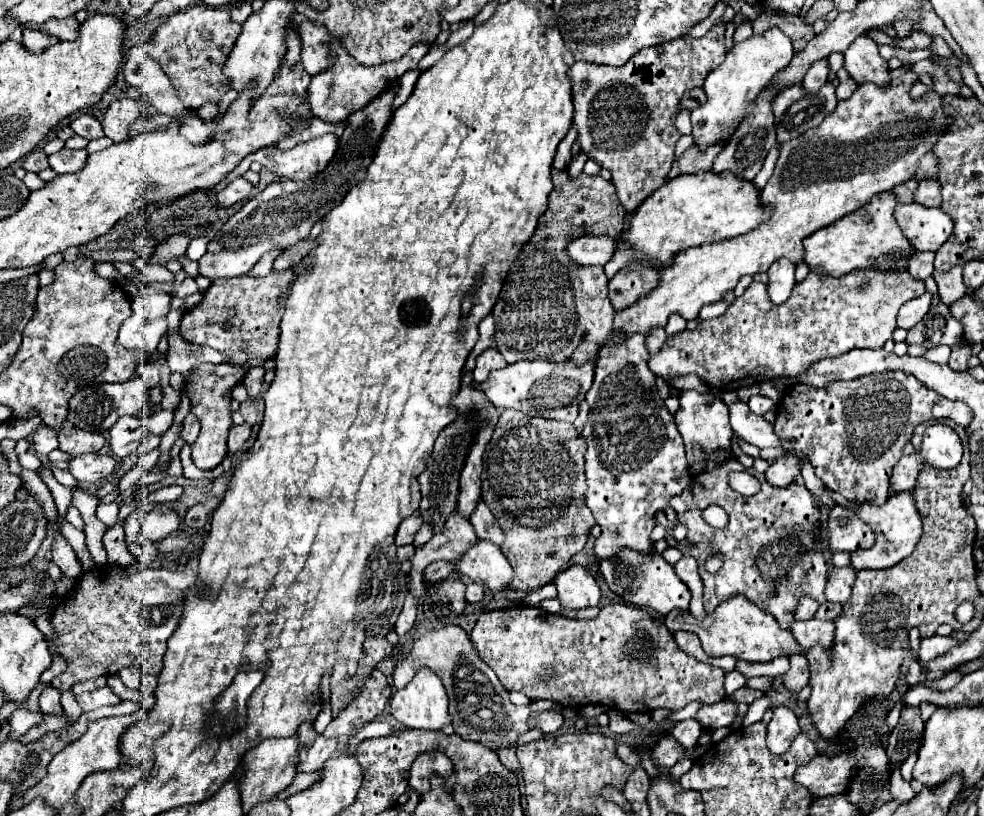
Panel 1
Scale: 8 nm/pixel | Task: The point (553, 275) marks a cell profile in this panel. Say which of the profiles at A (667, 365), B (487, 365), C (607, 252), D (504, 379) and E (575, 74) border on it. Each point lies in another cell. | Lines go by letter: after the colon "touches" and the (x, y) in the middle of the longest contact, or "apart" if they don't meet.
A: apart
B: touches (500, 353)
C: touches (578, 263)
D: touches (539, 359)
E: touches (617, 195)

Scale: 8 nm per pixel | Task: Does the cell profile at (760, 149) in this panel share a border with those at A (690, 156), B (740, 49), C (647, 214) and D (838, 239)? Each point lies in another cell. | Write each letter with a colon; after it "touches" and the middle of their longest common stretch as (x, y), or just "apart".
A: touches (716, 156)
B: touches (734, 130)
C: touches (731, 174)
D: apart

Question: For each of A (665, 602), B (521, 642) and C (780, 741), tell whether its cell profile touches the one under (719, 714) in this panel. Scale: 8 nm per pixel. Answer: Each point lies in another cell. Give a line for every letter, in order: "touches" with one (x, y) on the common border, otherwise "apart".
A: apart
B: touches (714, 703)
C: apart

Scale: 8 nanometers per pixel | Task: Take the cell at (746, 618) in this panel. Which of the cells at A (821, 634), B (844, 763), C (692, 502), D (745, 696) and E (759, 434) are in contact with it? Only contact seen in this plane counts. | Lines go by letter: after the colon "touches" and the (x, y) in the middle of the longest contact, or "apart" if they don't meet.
A: touches (794, 637)
B: apart
C: touches (752, 603)
D: apart
E: apart

